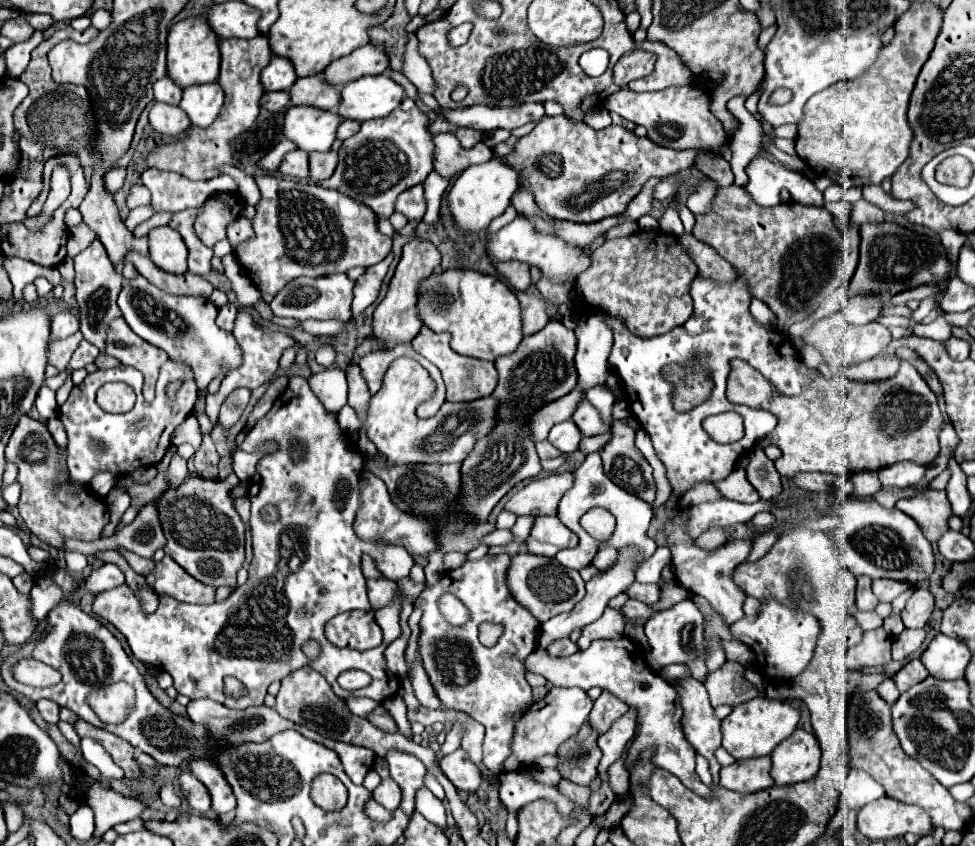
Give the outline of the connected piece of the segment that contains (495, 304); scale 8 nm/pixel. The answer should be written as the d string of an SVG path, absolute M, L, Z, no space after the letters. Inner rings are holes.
M449 268L441 274L431 274L419 282L419 296L417 296L417 312L423 326L435 332L449 332L451 334L451 348L463 356L473 356L481 360L495 360L497 356L505 356L515 352L523 334L521 334L521 308L517 296L495 276L481 274L469 268Z

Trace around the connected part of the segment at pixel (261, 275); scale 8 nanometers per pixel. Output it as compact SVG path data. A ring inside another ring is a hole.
M271 174L255 180L263 194L253 220L255 238L239 244L235 256L261 294L275 296L299 276L319 278L355 266L369 268L391 252L391 238L379 232L371 208L357 204L349 196L305 180L275 178Z

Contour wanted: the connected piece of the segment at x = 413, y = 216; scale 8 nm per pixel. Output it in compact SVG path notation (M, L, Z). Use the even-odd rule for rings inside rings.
M413 186L407 192L401 192L395 200L395 212L401 212L409 220L421 220L425 214L425 198L423 198L423 186Z

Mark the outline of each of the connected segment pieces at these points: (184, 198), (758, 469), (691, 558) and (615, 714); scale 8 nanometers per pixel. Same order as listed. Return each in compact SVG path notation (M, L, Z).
M149 168L143 172L143 184L151 192L151 208L155 212L171 212L185 208L199 208L215 192L235 192L237 182L227 176L211 180L189 180L175 172Z
M755 446L751 450L751 462L747 466L747 480L753 484L753 488L759 492L761 498L769 500L769 498L775 498L781 494L783 484L781 484L781 476L775 470L773 462L759 450L763 450L763 448Z
M681 510L672 521L666 524L664 534L667 539L668 547L671 548L671 562L675 566L675 578L693 594L699 594L709 600L709 604L725 618L727 624L737 622L743 618L743 600L745 592L731 580L731 570L735 570L747 556L753 546L753 540L735 540L727 542L715 552L705 552L695 546L695 542L687 536L687 512Z
M603 690L601 696L595 700L595 706L593 706L591 714L589 714L589 722L599 734L603 734L603 732L607 732L611 728L613 720L623 716L627 710L629 710L629 706L623 700L619 700L611 692Z

